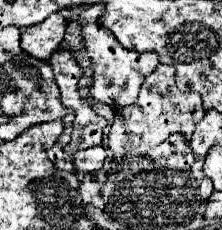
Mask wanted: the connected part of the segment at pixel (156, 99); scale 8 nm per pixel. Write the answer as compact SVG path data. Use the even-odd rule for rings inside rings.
M159 63L155 72L149 74L149 78L143 82L137 102L131 106L115 110L115 120L113 120L111 132L109 132L109 148L113 152L113 162L111 162L113 166L123 162L125 152L135 150L139 154L147 154L151 148L159 146L173 132L181 132L189 138L195 124L205 114L205 108L201 104L199 94L181 92L177 88L175 72L174 66ZM119 118L121 118L121 128L119 128Z

